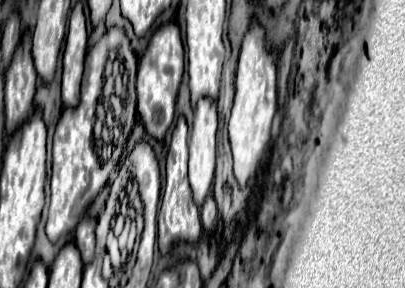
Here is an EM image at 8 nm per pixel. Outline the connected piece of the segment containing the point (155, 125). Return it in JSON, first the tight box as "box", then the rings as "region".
{"box":[136,24,184,140],"region":[[[164,24],[154,32],[144,56],[140,58],[138,80],[136,80],[138,114],[140,120],[144,122],[146,132],[156,140],[164,140],[170,124],[174,122],[176,96],[178,96],[182,74],[184,74],[184,46],[180,38],[180,28],[176,24]]]}

